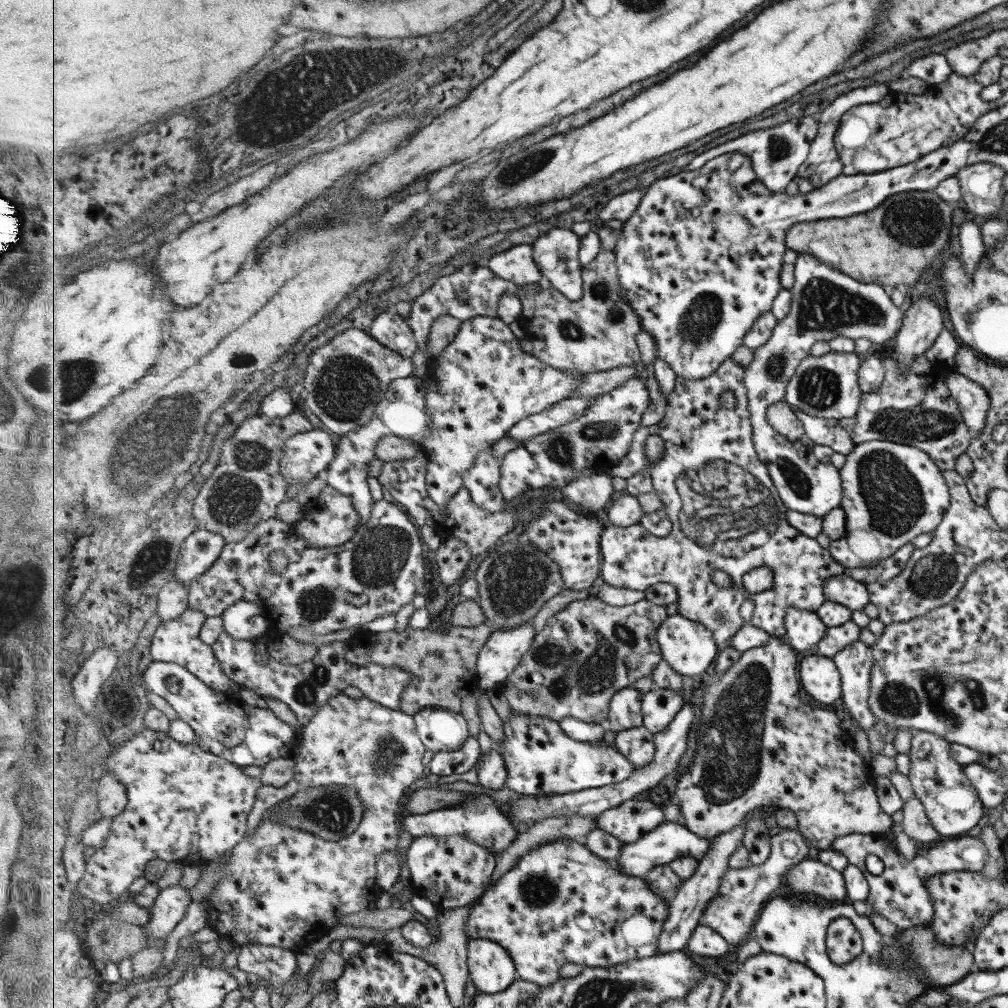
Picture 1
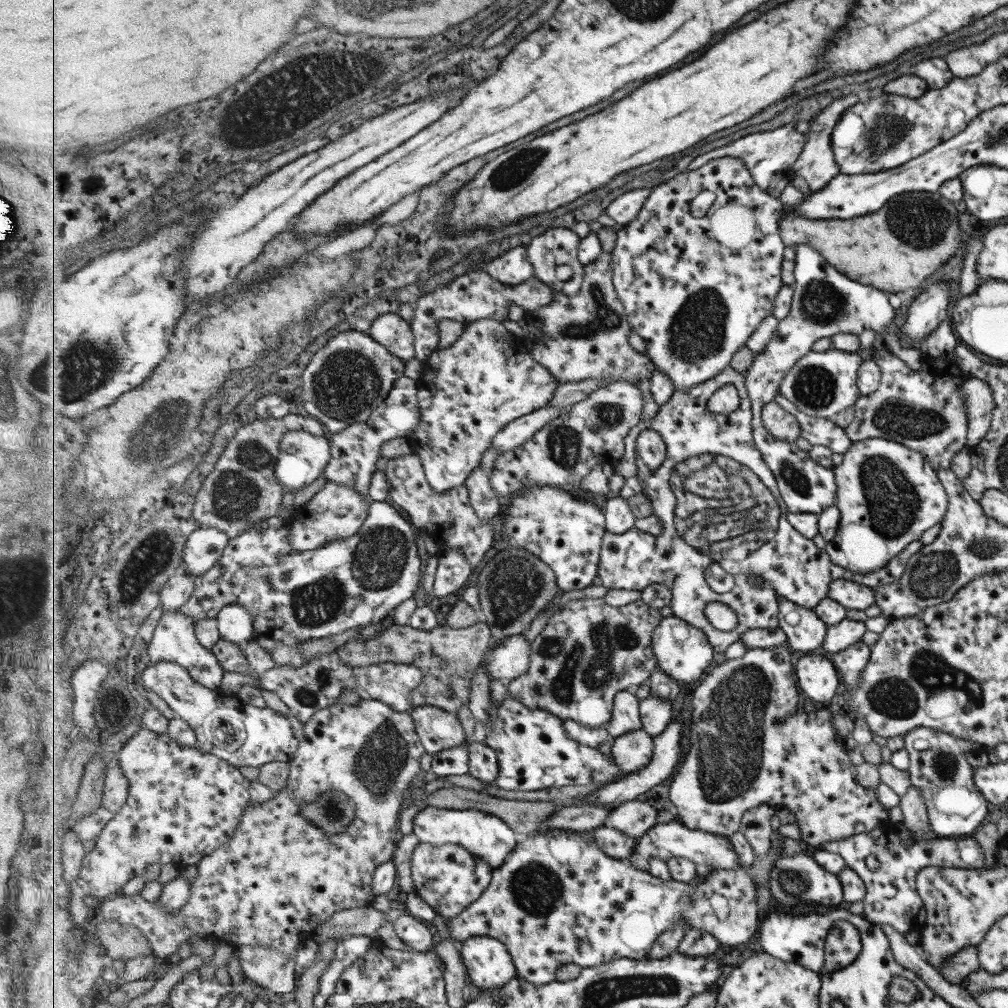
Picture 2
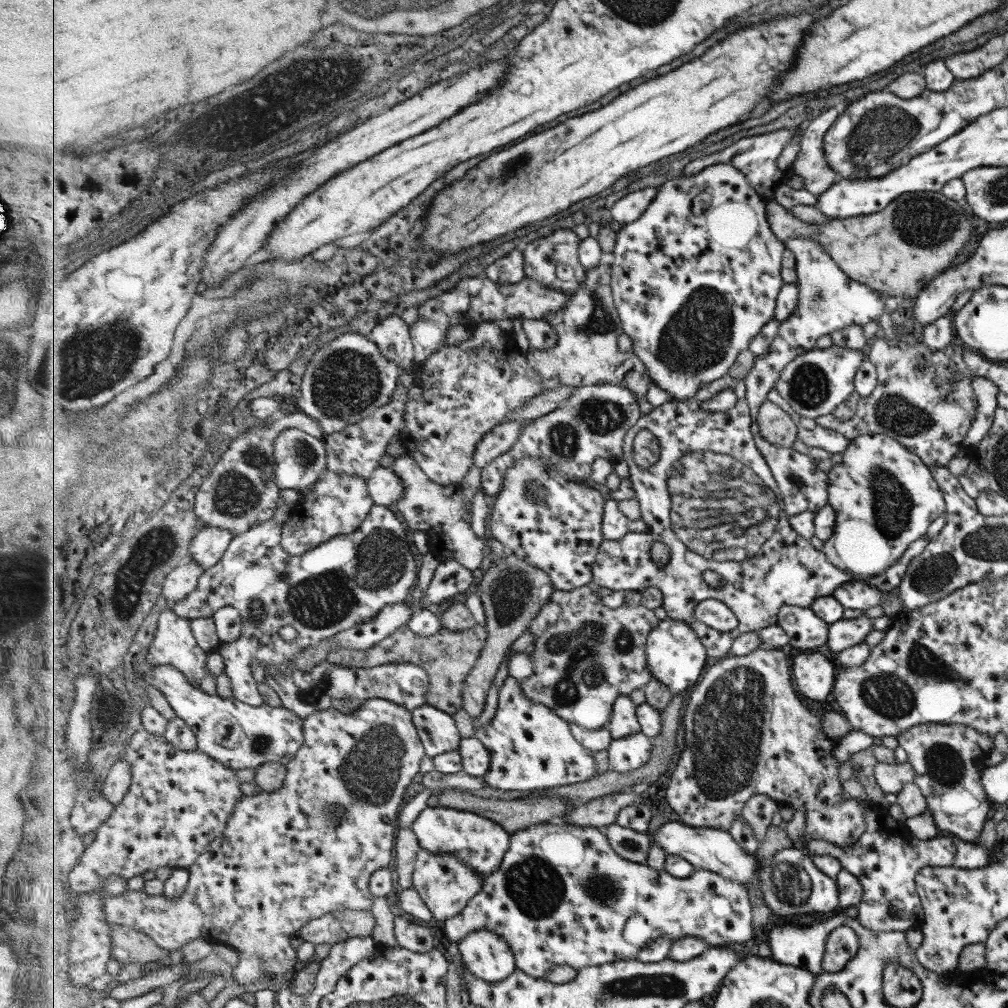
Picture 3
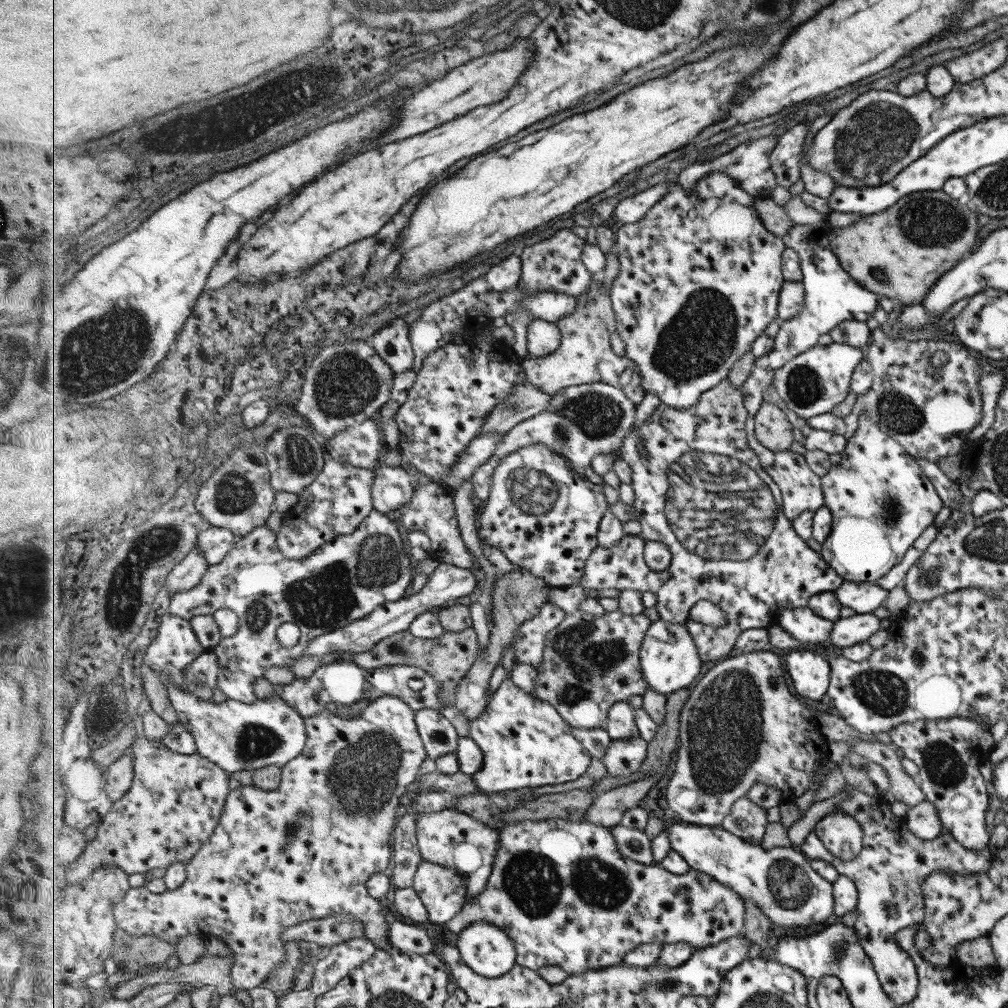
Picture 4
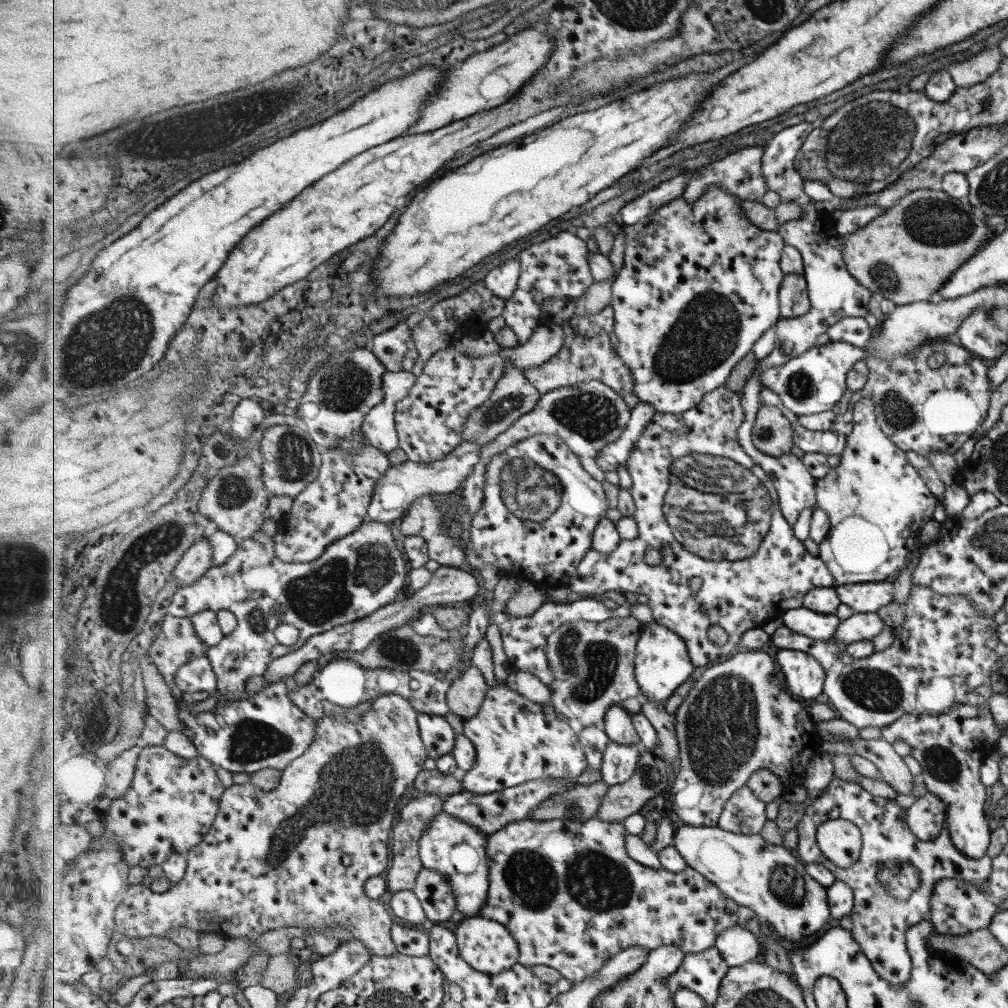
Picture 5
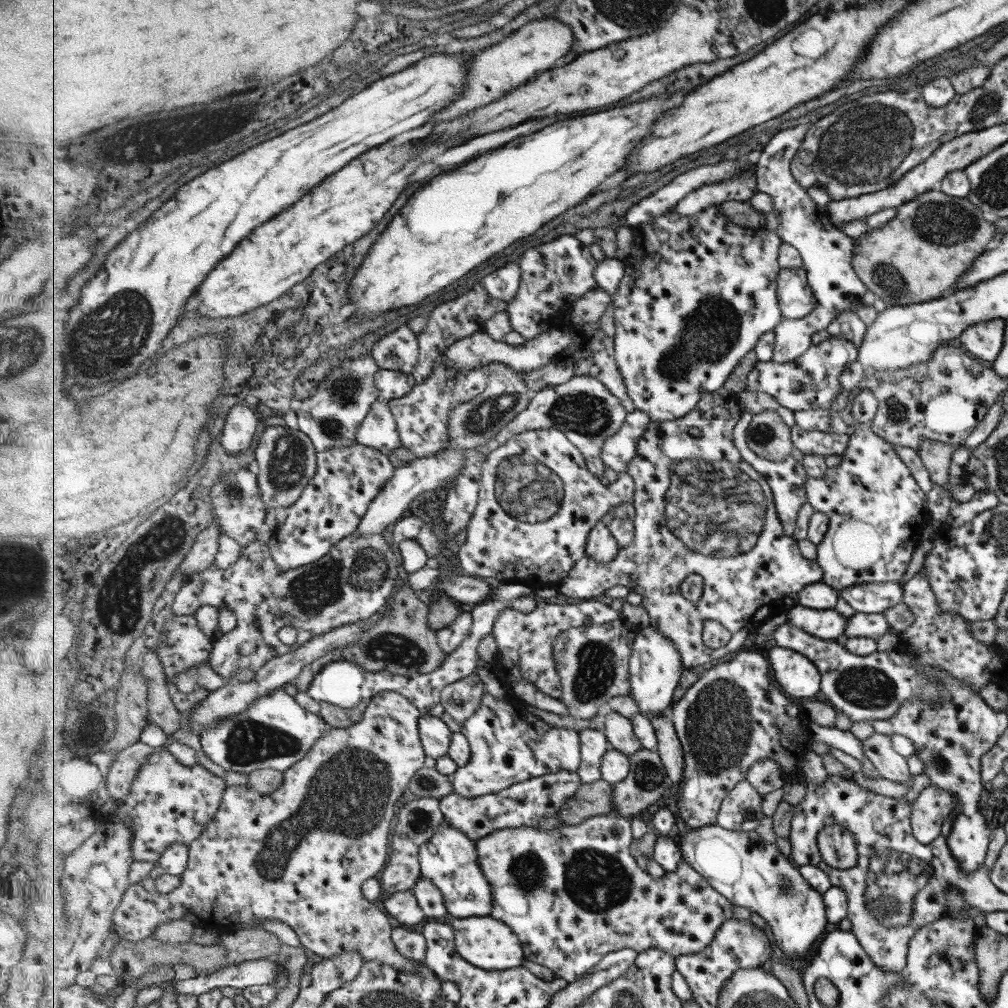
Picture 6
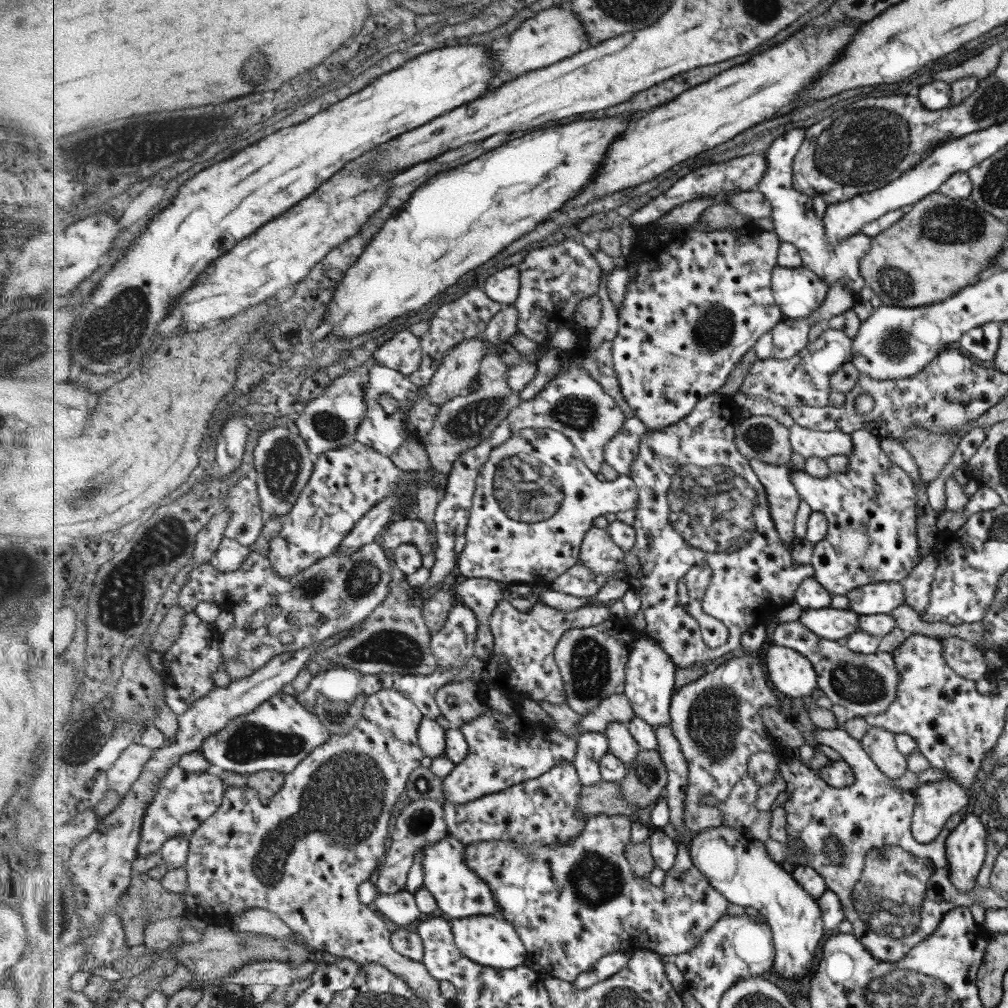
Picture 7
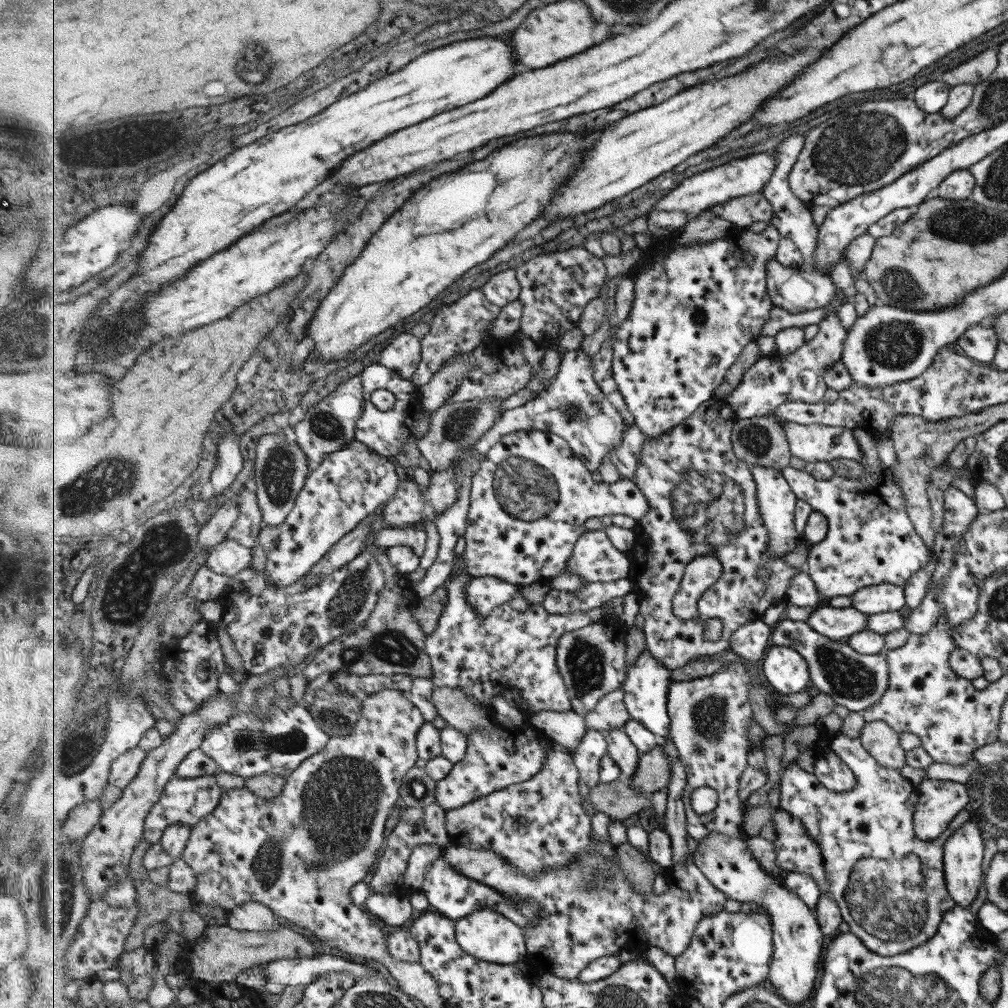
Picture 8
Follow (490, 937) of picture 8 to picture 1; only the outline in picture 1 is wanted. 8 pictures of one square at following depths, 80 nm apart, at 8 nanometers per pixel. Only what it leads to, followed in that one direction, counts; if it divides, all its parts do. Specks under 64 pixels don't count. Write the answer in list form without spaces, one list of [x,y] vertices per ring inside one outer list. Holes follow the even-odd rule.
[[[471,937],[467,944],[470,979],[478,993],[503,993],[519,979],[514,958],[506,947],[489,938]]]

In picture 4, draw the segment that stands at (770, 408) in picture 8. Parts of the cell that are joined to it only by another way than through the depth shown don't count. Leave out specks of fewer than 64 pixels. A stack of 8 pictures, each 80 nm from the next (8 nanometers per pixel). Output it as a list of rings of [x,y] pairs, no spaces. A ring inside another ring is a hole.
[[[815,344],[807,352],[793,357],[782,369],[776,369],[772,384],[783,398],[785,408],[790,408],[801,418],[829,413],[833,406],[837,406],[847,396],[850,378],[864,357],[863,349],[848,344]]]

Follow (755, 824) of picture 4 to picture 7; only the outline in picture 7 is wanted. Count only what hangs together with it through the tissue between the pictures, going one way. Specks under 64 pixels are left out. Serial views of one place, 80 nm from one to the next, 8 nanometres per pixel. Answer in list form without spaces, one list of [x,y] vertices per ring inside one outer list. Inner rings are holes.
[[[748,775],[735,786],[725,802],[718,804],[724,812],[724,825],[742,830],[750,828],[761,812],[755,806],[759,787]]]

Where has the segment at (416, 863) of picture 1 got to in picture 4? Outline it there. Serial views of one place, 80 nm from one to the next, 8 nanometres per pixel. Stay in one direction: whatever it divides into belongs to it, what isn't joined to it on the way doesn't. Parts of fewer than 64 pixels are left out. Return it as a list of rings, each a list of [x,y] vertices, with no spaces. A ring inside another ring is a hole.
[[[426,860],[419,865],[412,887],[420,894],[421,900],[425,903],[430,922],[445,925],[461,912],[467,903],[465,879],[467,879],[465,874],[448,866],[441,866]]]

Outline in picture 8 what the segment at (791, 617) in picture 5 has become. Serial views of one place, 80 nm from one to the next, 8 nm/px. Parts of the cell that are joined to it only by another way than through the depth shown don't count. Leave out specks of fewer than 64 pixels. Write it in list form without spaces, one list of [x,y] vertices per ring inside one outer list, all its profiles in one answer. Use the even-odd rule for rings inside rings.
[[[827,605],[814,610],[807,622],[811,625],[811,630],[825,638],[845,641],[851,635],[865,629],[867,617],[868,615],[850,606],[833,608]]]

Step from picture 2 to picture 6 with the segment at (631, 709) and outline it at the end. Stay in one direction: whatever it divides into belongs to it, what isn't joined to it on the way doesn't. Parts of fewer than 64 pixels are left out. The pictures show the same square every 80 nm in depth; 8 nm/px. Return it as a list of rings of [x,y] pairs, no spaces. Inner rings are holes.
[[[611,711],[606,715],[604,722],[604,733],[607,735],[611,747],[622,750],[631,757],[644,748],[634,733],[632,719]]]

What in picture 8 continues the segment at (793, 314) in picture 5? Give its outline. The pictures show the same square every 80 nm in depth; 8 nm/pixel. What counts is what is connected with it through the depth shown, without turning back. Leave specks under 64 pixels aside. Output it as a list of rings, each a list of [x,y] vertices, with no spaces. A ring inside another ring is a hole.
[[[776,257],[768,262],[767,270],[768,291],[772,296],[773,303],[779,308],[800,313],[823,308],[827,303],[833,301],[833,298],[836,298],[836,286],[831,282],[830,275],[821,274],[815,270],[807,270],[806,267],[799,269],[785,267]]]

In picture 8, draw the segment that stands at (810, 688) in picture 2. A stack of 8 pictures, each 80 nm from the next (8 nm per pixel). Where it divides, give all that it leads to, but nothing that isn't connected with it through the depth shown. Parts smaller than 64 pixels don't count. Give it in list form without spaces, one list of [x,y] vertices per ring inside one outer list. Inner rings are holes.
[[[772,645],[763,658],[762,670],[773,688],[783,694],[797,694],[811,686],[807,659],[787,646]]]

